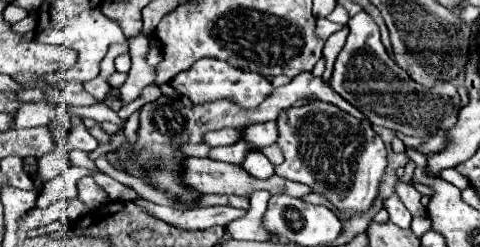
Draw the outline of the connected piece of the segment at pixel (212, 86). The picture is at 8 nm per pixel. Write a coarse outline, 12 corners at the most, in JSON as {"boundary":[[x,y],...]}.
{"boundary":[[201,58],[171,86],[193,104],[257,108],[275,90],[257,72]]}

